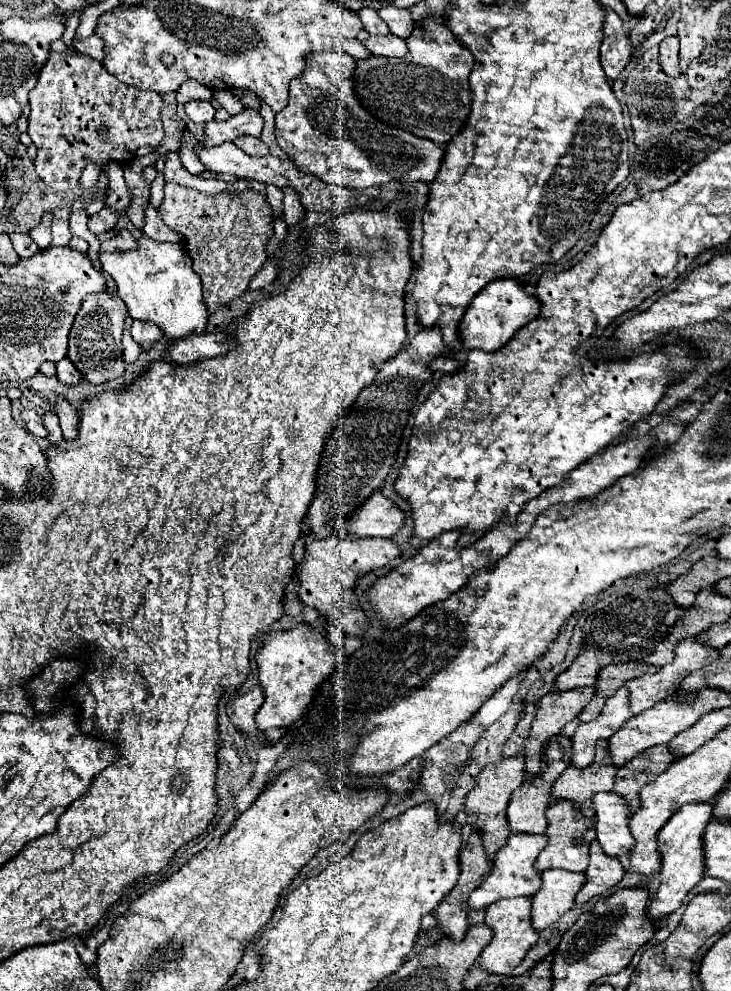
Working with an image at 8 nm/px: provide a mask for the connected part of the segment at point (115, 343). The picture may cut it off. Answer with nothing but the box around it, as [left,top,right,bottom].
[68,288,128,384]

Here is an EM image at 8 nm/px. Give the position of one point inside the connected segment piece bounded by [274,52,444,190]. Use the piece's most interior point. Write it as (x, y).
(324, 129)

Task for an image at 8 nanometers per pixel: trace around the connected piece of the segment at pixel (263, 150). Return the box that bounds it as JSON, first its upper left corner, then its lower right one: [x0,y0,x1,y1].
[236,136,268,156]

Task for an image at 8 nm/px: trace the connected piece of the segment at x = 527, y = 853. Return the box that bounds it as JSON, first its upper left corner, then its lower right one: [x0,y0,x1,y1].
[468,834,548,910]

